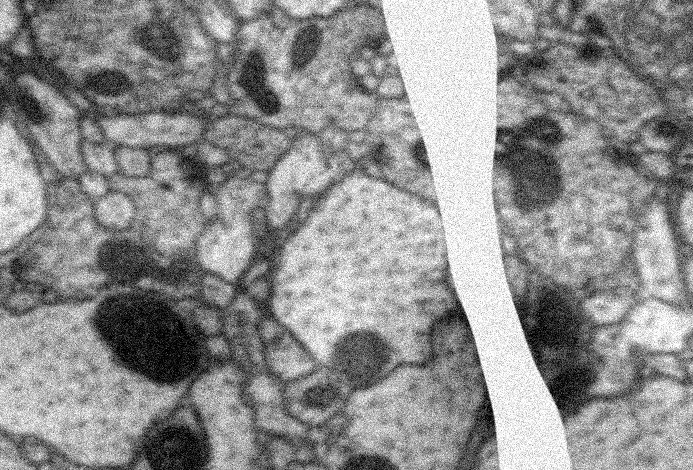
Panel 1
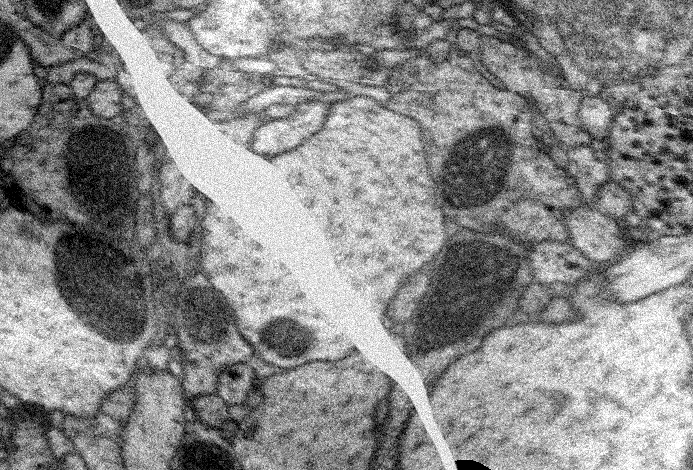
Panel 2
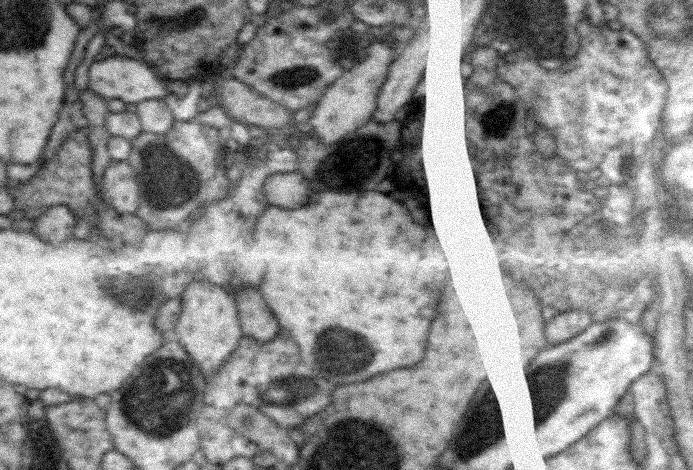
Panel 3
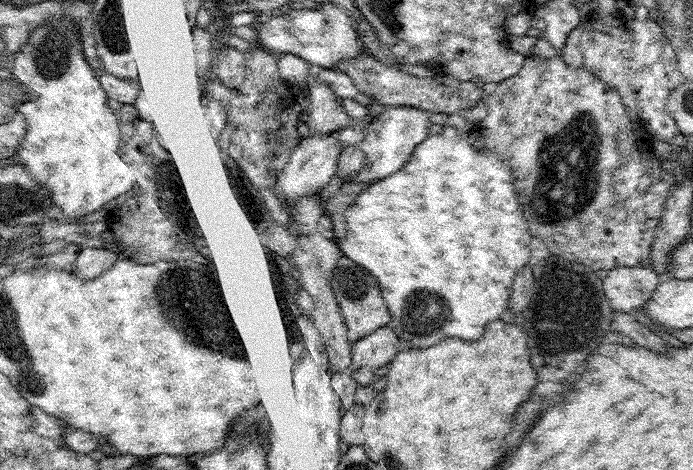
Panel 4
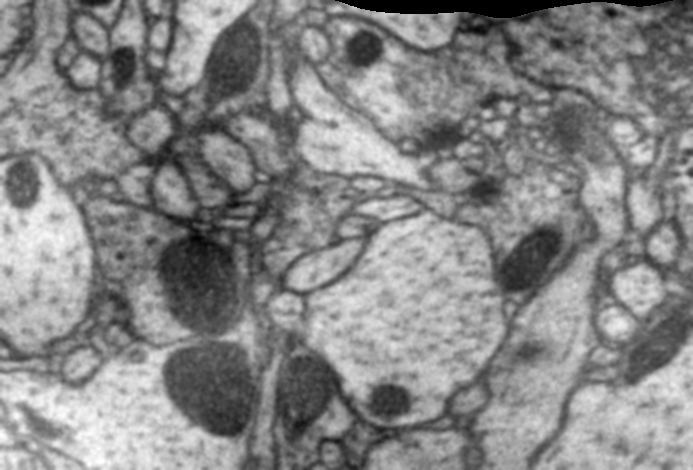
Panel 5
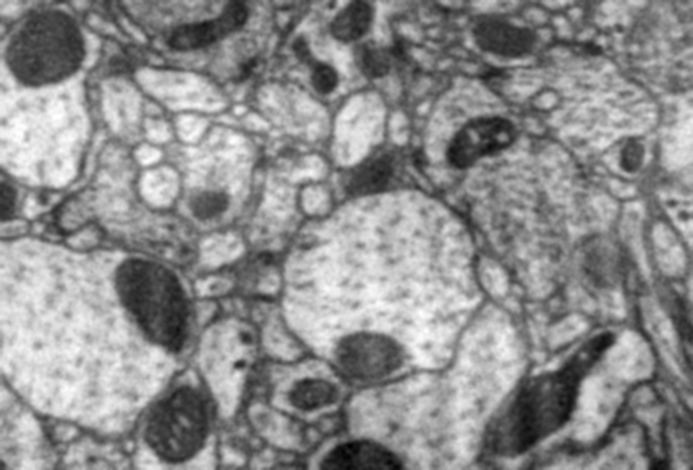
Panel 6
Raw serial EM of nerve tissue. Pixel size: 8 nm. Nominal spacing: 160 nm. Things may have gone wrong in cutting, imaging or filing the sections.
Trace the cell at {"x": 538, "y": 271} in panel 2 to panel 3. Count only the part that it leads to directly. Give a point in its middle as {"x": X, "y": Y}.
{"x": 569, "y": 324}

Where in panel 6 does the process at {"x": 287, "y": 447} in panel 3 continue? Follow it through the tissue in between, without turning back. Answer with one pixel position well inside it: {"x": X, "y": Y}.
{"x": 282, "y": 432}

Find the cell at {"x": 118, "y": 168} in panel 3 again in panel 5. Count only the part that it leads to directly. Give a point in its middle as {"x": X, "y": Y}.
{"x": 173, "y": 197}

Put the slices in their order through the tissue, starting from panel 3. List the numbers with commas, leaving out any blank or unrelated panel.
3, 6, 1, 4, 2, 5

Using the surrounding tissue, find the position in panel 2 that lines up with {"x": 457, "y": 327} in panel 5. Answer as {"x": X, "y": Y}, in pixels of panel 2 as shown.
{"x": 394, "y": 230}

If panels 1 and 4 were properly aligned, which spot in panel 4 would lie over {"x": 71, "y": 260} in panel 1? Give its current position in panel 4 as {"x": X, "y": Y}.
{"x": 156, "y": 220}

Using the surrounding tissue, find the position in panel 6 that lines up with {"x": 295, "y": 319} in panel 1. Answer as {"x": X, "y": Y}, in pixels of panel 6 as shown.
{"x": 299, "y": 308}

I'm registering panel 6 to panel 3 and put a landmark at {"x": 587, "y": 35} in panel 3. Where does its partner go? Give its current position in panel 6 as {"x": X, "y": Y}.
{"x": 590, "y": 61}

